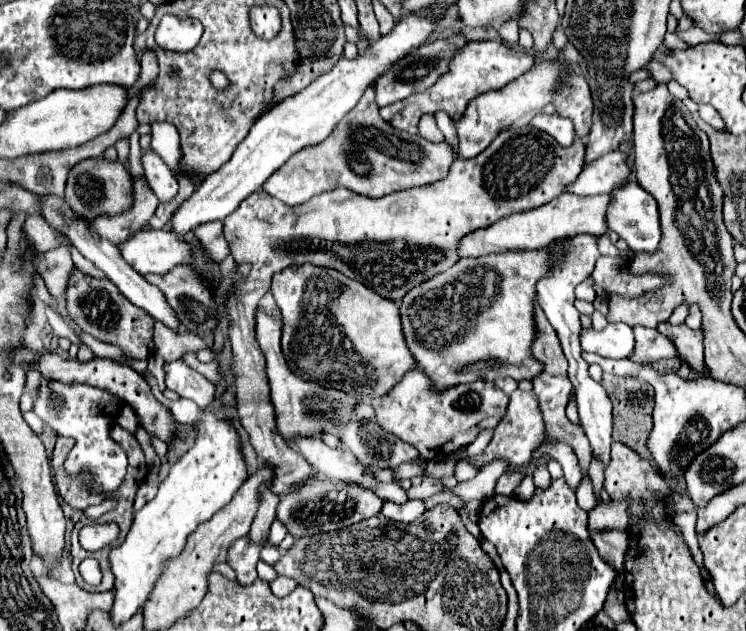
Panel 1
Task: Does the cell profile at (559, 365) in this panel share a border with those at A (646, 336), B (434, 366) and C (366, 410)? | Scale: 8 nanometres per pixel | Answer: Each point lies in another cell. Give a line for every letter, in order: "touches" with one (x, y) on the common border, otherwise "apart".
A: apart
B: touches (533, 341)
C: apart

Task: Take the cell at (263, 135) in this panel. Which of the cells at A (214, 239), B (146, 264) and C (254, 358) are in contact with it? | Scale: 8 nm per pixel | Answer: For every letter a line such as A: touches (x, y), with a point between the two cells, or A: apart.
A: touches (207, 222)
B: touches (177, 233)
C: touches (242, 202)

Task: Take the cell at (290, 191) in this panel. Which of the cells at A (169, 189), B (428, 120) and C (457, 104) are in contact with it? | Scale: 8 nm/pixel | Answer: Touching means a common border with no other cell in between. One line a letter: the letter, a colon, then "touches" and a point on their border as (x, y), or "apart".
A: apart
B: touches (431, 141)
C: touches (393, 125)

